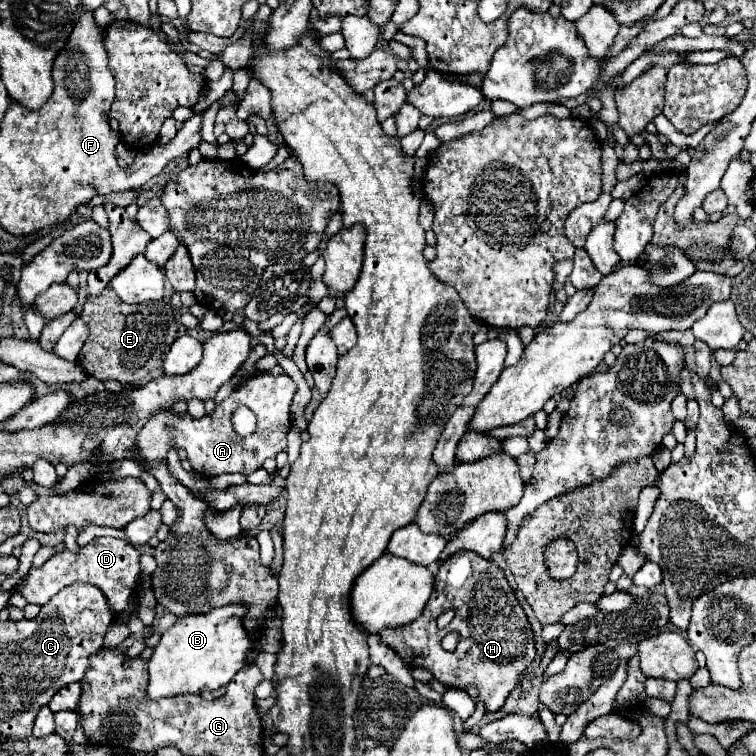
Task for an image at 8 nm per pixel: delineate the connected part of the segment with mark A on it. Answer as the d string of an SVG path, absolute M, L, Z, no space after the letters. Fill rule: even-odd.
M261 372L257 376L243 380L229 398L217 404L211 416L205 416L201 420L193 420L189 418L189 414L179 418L171 410L159 410L139 432L139 440L137 440L139 452L145 458L149 458L149 462L161 462L169 452L169 442L173 440L177 448L185 448L193 470L207 478L215 478L225 472L239 472L247 476L257 468L261 468L267 458L275 458L279 452L287 450L291 400L295 392L297 392L297 386L291 380L291 376L287 374L271 376ZM237 406L247 406L257 414L257 432L247 438L241 438L233 430L231 414L235 412Z

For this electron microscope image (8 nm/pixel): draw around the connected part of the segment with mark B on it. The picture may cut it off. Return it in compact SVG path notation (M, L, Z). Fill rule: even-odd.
M229 604L213 608L207 614L191 614L179 618L159 640L149 660L149 686L151 700L175 694L201 694L227 686L233 676L255 662L257 650L243 626L247 608L243 604Z

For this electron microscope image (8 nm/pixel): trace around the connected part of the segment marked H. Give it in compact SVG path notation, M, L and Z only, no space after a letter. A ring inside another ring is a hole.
M461 550L457 556L451 556L439 566L435 588L423 614L413 620L413 624L407 624L401 630L383 630L379 636L381 642L393 648L407 666L429 668L435 680L443 684L453 688L475 684L487 706L487 712L495 712L503 706L505 698L521 682L527 666L535 656L533 630L515 594L511 594L503 570L495 562L483 560L475 552L465 550ZM455 566L461 566L461 570L455 572ZM447 608L453 608L457 612L455 620L449 624L449 630L455 630L459 634L459 648L455 652L441 648L445 630L437 628L437 616Z

